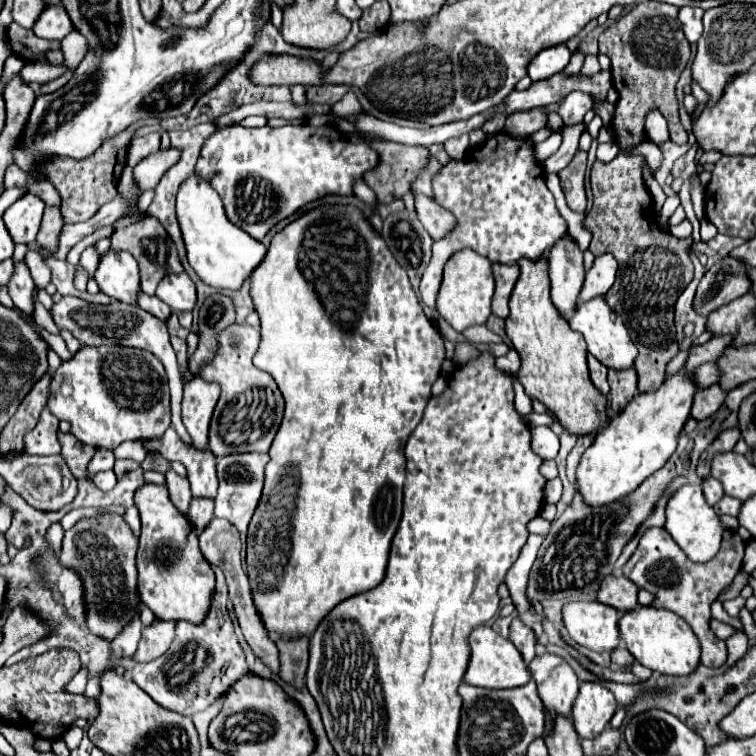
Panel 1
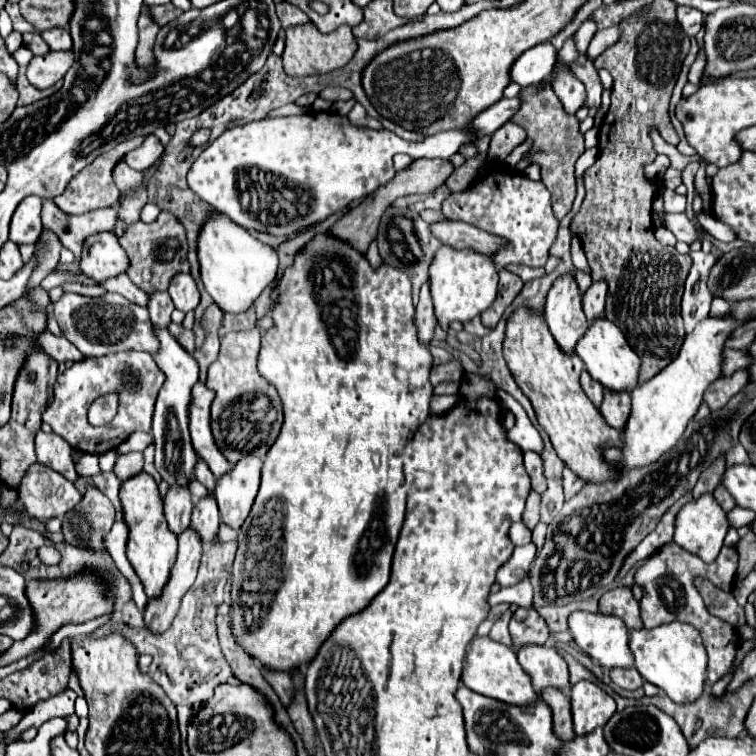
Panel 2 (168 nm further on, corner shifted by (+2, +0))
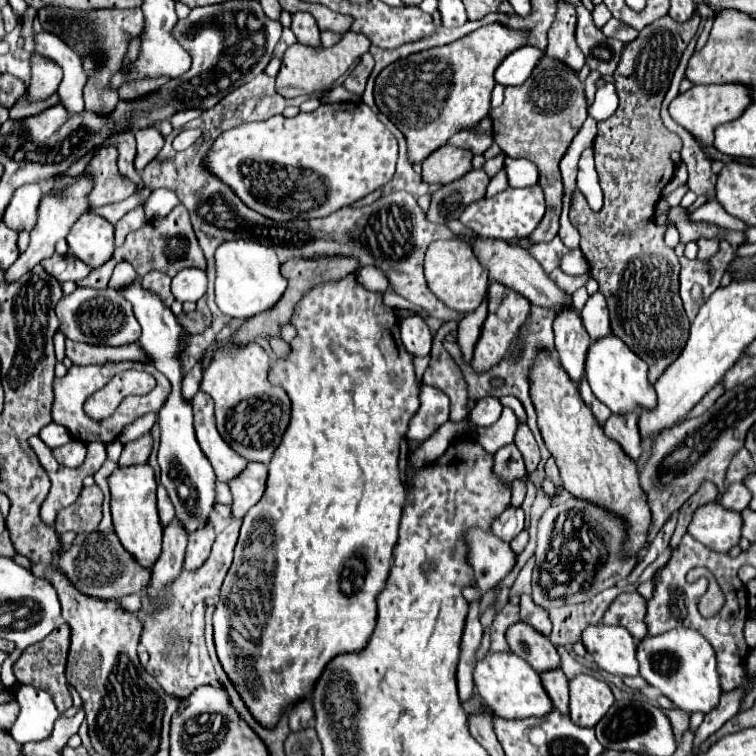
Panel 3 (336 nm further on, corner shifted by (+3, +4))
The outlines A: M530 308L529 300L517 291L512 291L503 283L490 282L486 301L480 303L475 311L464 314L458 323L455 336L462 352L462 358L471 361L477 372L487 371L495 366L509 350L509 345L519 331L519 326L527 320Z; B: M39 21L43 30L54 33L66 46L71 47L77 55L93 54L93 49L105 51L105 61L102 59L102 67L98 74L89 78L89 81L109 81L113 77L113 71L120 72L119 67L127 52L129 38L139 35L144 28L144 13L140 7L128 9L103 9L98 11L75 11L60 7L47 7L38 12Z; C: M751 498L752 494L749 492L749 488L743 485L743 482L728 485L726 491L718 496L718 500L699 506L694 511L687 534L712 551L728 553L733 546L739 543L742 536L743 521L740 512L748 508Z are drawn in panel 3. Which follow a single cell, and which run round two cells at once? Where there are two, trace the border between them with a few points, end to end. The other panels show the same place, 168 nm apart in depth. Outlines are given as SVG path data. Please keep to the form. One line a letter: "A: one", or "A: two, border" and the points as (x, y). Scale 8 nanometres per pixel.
A: two, border (486, 301), (487, 312), (480, 326), (471, 360)
B: one
C: two, border (717, 501), (726, 508), (739, 512)

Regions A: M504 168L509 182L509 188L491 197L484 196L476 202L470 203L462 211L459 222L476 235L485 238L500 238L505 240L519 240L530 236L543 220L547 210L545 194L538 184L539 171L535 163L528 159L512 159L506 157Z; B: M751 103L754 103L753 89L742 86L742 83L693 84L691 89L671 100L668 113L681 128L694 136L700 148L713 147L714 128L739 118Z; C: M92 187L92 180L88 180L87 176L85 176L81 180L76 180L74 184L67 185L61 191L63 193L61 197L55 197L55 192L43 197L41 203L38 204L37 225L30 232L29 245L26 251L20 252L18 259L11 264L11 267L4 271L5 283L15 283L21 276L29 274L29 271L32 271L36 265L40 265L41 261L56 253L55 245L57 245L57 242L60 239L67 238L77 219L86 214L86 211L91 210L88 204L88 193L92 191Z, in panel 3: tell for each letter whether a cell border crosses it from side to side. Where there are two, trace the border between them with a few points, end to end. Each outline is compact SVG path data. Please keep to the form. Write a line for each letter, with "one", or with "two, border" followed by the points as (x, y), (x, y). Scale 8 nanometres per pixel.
A: two, border (537, 184), (523, 186), (509, 187)
B: one
C: one

